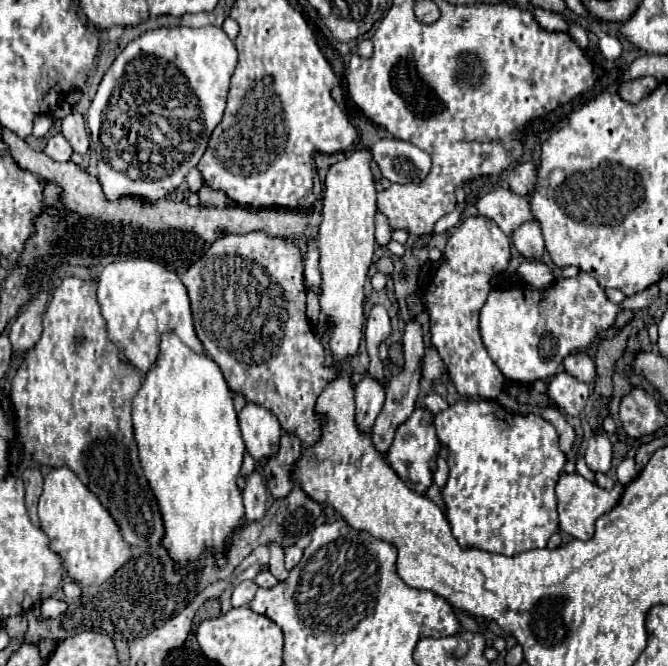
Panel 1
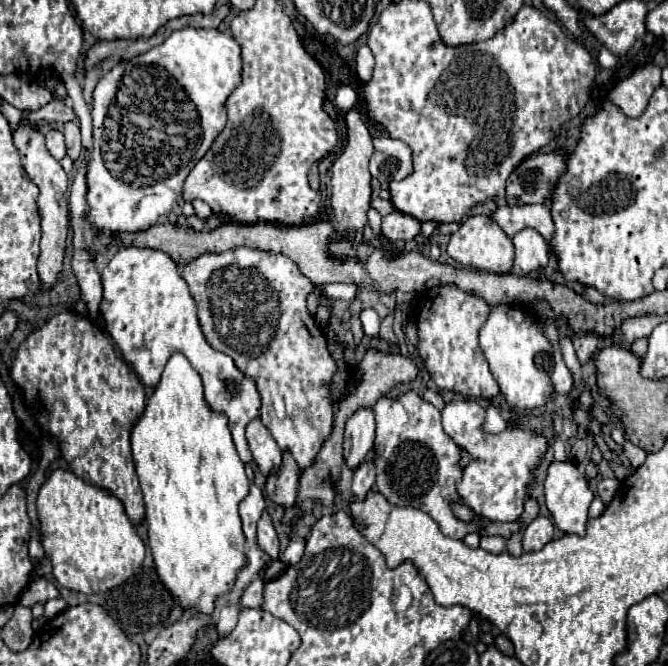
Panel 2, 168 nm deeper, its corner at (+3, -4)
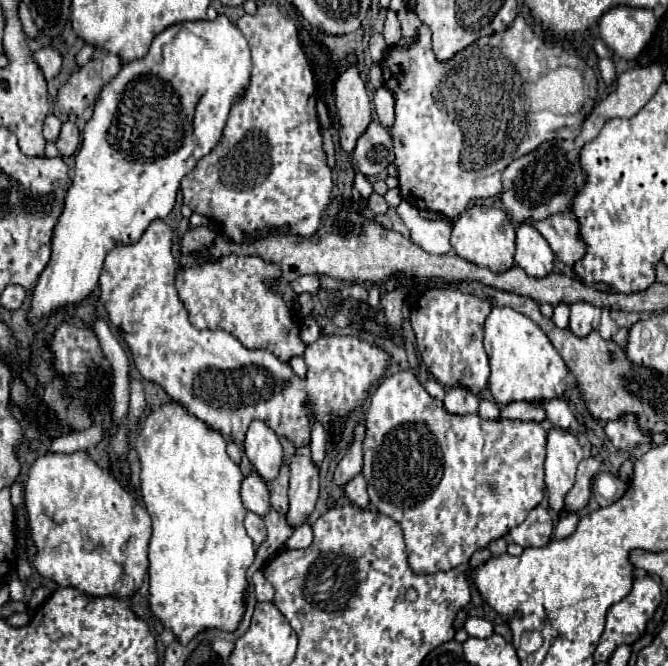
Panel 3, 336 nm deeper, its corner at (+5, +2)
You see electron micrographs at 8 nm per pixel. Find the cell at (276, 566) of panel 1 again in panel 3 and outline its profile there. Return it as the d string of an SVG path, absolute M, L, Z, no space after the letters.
M253 468L241 482L241 498L243 498L243 506L259 516L265 516L269 506L269 490L265 480L257 474L257 470Z

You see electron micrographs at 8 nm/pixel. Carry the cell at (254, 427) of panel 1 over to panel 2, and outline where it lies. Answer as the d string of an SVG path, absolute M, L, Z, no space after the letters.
M259 418L249 422L245 436L247 436L253 460L259 466L259 470L263 474L269 474L271 470L277 470L277 466L281 464L281 454L283 452L277 446L277 442L273 440L271 432L261 424Z

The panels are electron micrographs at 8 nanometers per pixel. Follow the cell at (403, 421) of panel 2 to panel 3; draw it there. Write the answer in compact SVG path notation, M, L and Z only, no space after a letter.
M403 370L389 378L385 378L379 388L371 396L369 412L365 414L365 438L363 438L363 476L367 480L367 490L371 504L391 520L395 520L405 536L407 546L407 560L415 574L435 574L441 570L451 570L455 566L467 564L475 550L487 548L493 540L505 536L511 528L519 526L525 516L541 504L545 496L545 482L543 482L543 460L545 460L545 430L539 422L521 422L521 420L483 420L479 414L449 414L441 400L431 398L421 382L415 378L413 372Z

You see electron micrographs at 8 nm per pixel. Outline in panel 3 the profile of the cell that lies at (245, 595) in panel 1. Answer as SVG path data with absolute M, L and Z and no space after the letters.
M255 572L253 574L253 588L255 588L255 598L257 602L271 602L273 600L273 586L267 582L267 578L263 576L263 572Z

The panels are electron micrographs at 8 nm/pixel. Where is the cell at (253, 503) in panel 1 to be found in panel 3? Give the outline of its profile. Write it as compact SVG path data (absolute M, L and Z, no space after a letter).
M247 514L245 516L245 528L247 528L247 534L253 538L255 546L259 548L261 542L267 538L267 530L265 530L263 518L259 518L257 514Z

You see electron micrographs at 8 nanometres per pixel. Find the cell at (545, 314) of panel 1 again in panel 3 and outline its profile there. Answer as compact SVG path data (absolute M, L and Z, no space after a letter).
M495 306L485 322L485 352L491 366L489 390L499 404L563 396L569 370L545 332L525 314L507 306Z

